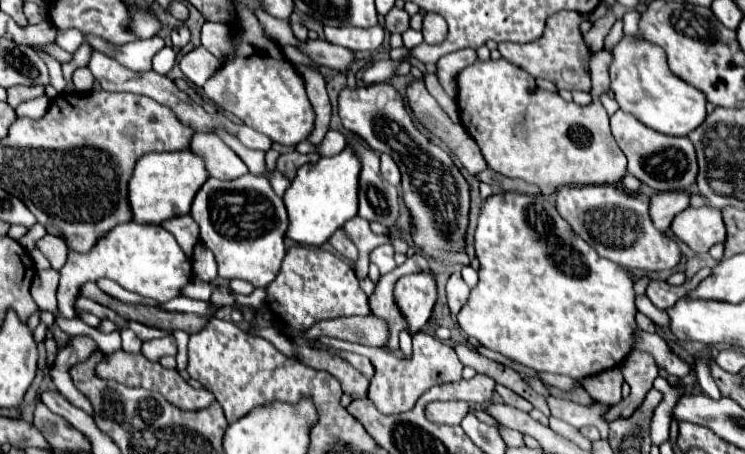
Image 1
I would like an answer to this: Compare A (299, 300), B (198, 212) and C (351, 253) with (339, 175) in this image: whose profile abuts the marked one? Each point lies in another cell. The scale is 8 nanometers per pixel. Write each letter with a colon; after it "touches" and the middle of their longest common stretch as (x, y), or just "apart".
A: touches (308, 245)
B: touches (287, 215)
C: touches (333, 234)

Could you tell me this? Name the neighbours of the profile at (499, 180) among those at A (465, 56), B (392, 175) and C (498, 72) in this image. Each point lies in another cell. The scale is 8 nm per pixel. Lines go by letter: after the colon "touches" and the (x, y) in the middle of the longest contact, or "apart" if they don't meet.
A: apart
B: apart
C: touches (516, 178)

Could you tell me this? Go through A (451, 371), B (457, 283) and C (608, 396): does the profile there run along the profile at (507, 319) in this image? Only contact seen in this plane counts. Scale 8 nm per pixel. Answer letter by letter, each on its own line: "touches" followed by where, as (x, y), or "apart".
A: apart
B: touches (464, 304)
C: touches (601, 371)

